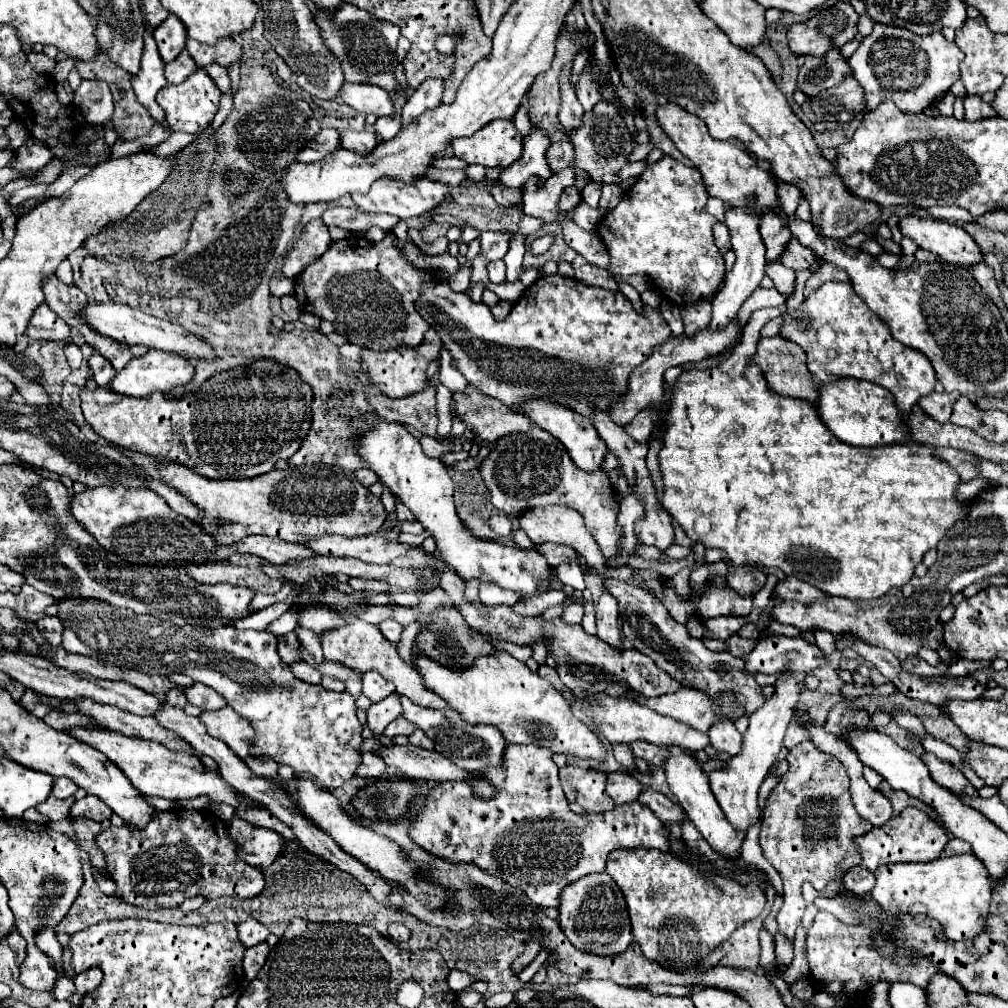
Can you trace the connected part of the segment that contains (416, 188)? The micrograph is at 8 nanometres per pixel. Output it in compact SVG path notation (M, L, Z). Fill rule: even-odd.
M380 179L372 185L372 189L366 195L352 193L352 201L366 213L388 213L388 215L396 215L400 219L410 219L410 217L420 217L422 213L428 213L434 207L438 207L446 199L448 193L450 193L450 189L440 181L422 179L416 185L404 185L398 181Z

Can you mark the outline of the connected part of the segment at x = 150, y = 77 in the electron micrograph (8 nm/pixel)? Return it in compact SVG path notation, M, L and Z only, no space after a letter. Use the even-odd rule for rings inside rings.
M146 35L144 43L146 43L146 47L144 47L144 57L142 57L140 73L136 77L132 77L132 89L134 89L134 93L138 97L138 101L156 119L156 123L164 125L164 111L156 103L156 93L166 85L164 63L160 59L160 53L158 53L158 47L154 43L154 37Z

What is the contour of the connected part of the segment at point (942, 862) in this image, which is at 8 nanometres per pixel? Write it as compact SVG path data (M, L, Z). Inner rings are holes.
M972 853L938 857L928 863L890 863L876 869L874 877L876 885L872 887L870 895L882 905L882 909L896 917L910 913L938 919L946 927L948 939L972 939L982 931L986 923L992 881L980 859Z

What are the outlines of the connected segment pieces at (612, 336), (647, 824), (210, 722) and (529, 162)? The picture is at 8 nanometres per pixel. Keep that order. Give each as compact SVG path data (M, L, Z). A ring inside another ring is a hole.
M562 275L540 277L530 289L524 291L522 299L504 321L496 321L488 305L474 303L466 293L452 291L448 283L424 287L424 291L420 291L416 311L420 311L420 315L428 319L428 325L436 329L442 339L442 347L452 355L452 363L476 389L482 389L486 395L508 407L518 407L530 397L542 397L562 403L584 417L592 417L592 409L608 413L608 403L624 397L632 369L646 361L652 349L662 345L670 335L668 323L652 307L644 305L644 315L638 315L622 293L588 287Z
M506 745L506 751L504 751L504 763L500 763L500 767L486 767L484 771L470 771L472 777L484 777L488 783L492 783L492 787L496 787L496 795L492 799L478 799L478 795L474 795L472 791L472 783L470 781L448 781L448 783L440 783L440 785L434 785L430 789L430 793L426 795L426 805L424 805L424 811L410 823L410 829L408 829L408 835L412 837L412 841L416 845L420 845L422 849L426 849L428 853L432 855L438 855L450 863L474 863L478 865L482 871L490 871L490 875L496 875L500 879L504 879L508 885L524 891L528 895L528 899L534 903L534 905L558 905L558 895L560 891L584 877L584 875L590 875L590 873L602 873L604 867L606 867L606 859L608 859L608 853L614 851L614 849L636 849L636 847L644 847L644 849L660 849L660 851L668 851L668 827L652 813L650 807L646 807L644 803L640 801L634 801L634 803L628 803L624 807L616 807L614 811L606 811L606 813L584 813L584 815L576 815L570 807L568 807L568 801L564 797L564 791L560 787L560 779L558 779L558 767L556 763L552 761L552 751L548 751L546 747L536 747L536 745Z
M222 707L218 711L204 711L200 721L206 725L208 735L224 741L240 759L246 759L250 753L250 743L254 739L252 725L232 711L232 707Z
M532 125L530 133L524 137L524 153L522 157L508 169L500 173L500 181L506 187L522 187L522 183L530 175L538 175L544 181L550 179L554 173L548 167L546 161L546 151L550 147L548 133L540 125Z

